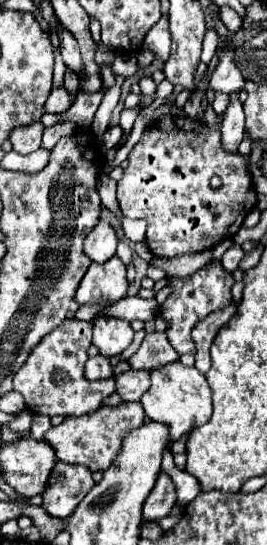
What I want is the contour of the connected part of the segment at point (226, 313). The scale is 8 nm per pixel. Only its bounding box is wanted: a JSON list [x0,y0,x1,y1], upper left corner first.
[191,304,237,374]

